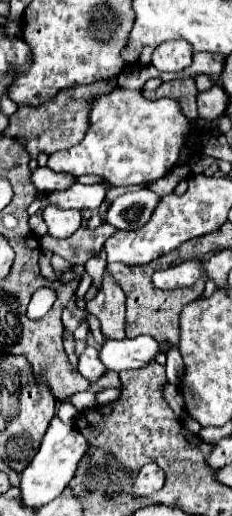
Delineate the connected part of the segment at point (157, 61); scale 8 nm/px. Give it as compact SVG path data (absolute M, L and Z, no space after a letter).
M173 39L173 41L161 43L153 51L151 65L165 73L179 73L191 65L191 57L193 57L191 45L187 45L185 39Z

